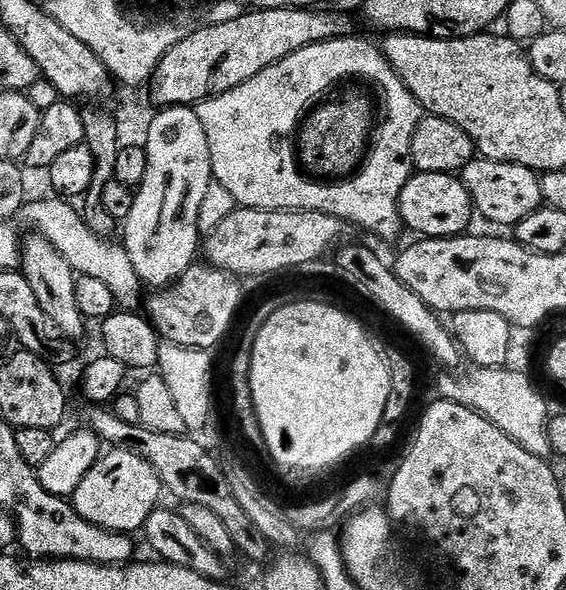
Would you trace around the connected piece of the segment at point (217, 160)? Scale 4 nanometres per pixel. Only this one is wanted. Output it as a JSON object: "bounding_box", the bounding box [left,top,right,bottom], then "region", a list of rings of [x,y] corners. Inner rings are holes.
{"bounding_box":[196,37,423,238],"region":[[[353,37],[332,38],[326,42],[313,42],[307,48],[299,48],[299,52],[291,52],[283,60],[263,68],[259,76],[251,76],[251,80],[239,84],[239,88],[231,88],[231,92],[208,98],[196,107],[196,111],[203,124],[203,132],[207,132],[207,144],[214,147],[211,152],[214,179],[221,180],[225,174],[225,154],[220,146],[246,146],[245,158],[250,162],[249,182],[253,187],[250,190],[240,190],[237,186],[230,188],[229,194],[237,201],[238,207],[246,210],[314,210],[335,216],[342,223],[349,225],[350,222],[361,230],[370,230],[381,238],[397,238],[403,231],[399,209],[401,192],[414,173],[413,160],[409,157],[411,140],[423,117],[423,107],[401,83],[380,49],[361,38]],[[344,78],[366,78],[385,93],[385,98],[389,101],[385,106],[385,114],[389,117],[389,134],[383,135],[381,141],[372,143],[363,165],[356,173],[344,180],[326,184],[321,180],[310,180],[299,169],[298,159],[295,157],[295,135],[307,111],[318,101],[316,98],[327,93],[336,82],[341,82]]]}

